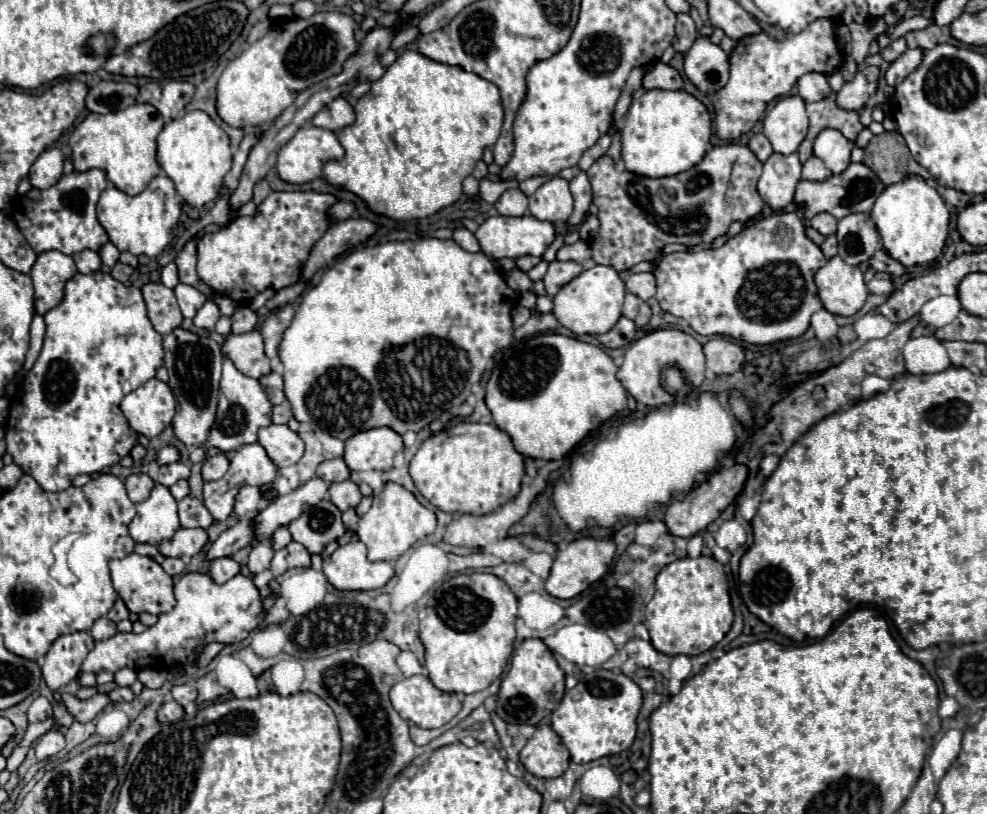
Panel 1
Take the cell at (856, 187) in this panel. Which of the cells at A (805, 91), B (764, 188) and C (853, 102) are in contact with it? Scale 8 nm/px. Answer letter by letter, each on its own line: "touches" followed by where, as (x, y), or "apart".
A: apart
B: touches (795, 190)
C: apart

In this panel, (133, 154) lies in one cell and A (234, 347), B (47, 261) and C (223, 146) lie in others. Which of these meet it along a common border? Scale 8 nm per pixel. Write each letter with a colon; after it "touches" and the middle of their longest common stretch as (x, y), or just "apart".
A: apart
B: apart
C: touches (156, 153)

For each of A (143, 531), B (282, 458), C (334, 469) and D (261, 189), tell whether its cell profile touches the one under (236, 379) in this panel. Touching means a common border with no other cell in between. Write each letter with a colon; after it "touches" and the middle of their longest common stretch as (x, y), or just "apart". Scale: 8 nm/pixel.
A: apart
B: touches (262, 427)
C: apart
D: apart

